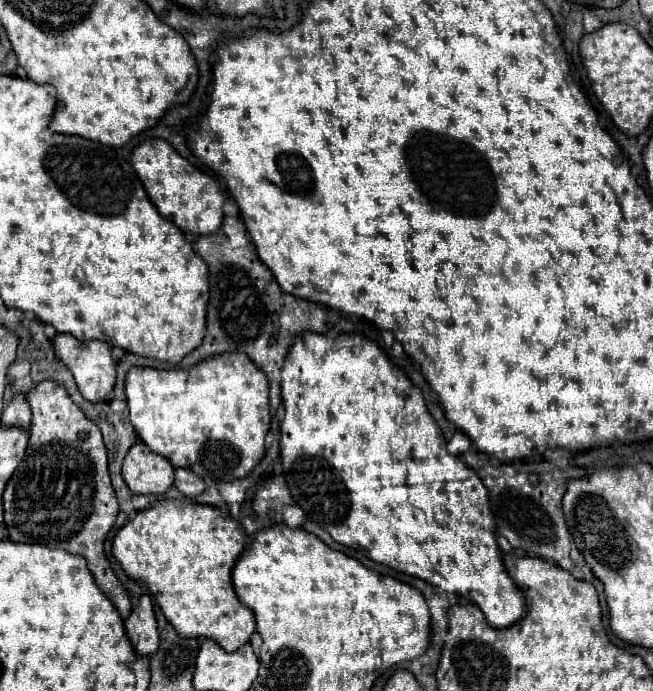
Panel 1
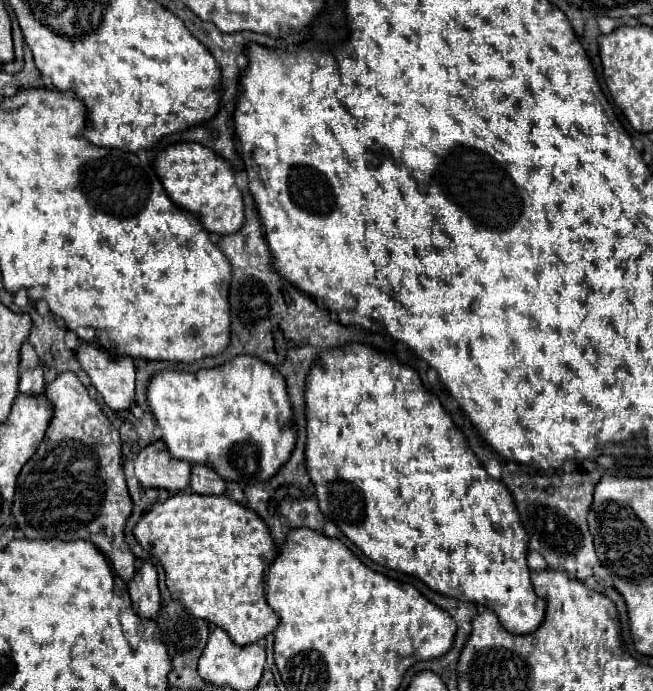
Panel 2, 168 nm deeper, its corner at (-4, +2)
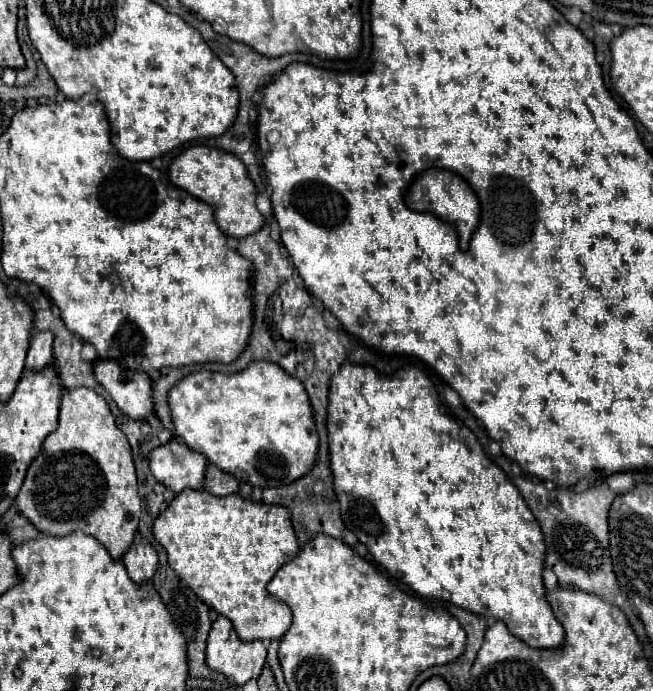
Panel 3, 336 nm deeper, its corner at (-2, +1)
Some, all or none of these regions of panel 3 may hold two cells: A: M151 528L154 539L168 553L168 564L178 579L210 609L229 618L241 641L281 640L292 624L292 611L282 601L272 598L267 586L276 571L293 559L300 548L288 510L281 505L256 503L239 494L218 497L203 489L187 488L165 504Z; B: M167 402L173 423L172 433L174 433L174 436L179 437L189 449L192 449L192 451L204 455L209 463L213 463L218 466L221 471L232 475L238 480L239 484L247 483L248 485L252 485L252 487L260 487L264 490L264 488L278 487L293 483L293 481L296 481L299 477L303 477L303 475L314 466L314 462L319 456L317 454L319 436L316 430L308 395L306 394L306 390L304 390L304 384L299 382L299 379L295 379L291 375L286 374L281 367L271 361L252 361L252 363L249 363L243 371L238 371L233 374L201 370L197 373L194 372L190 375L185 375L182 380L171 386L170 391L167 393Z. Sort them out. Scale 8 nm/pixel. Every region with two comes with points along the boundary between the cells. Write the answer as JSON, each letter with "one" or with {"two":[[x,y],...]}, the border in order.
{"A":"one","B":"one"}

